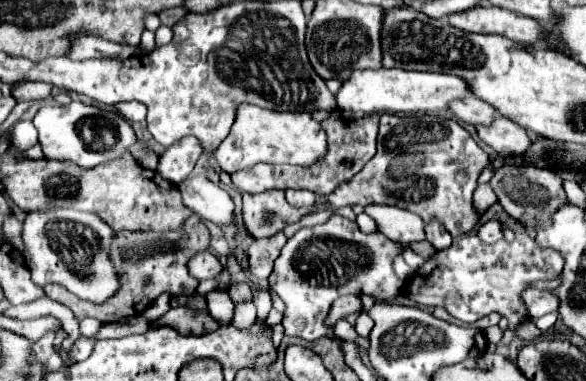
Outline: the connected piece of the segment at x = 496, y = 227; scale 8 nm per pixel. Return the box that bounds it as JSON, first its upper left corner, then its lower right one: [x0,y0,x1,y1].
[479,220,503,244]

